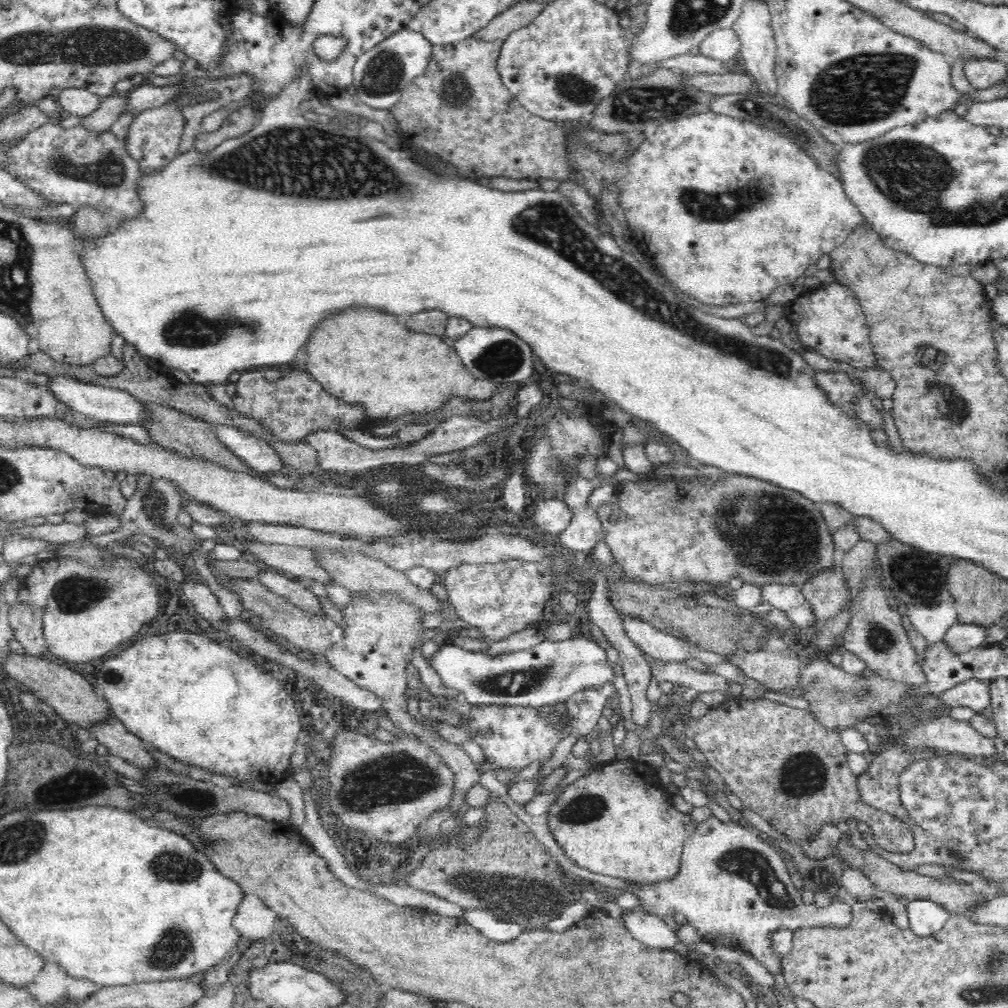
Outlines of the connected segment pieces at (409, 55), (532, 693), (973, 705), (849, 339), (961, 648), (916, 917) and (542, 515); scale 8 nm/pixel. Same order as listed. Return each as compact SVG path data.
M408 27L399 30L357 58L351 91L364 106L368 104L373 109L389 109L400 100L406 86L424 74L430 64L432 51L433 44L421 32Z
M575 632L572 637L565 641L546 641L510 654L501 654L496 657L488 655L485 651L472 652L464 650L455 644L441 641L438 651L429 661L440 676L441 683L446 688L456 688L461 692L461 697L470 705L508 705L529 706L552 706L560 702L566 702L575 692L584 689L596 689L606 682L612 682L615 678L614 669L608 664L604 651L604 644L589 640Z
M970 678L966 682L960 682L960 685L945 690L939 696L940 701L951 709L968 707L976 713L981 713L991 705L989 684L978 678Z
M838 281L828 284L792 301L786 309L787 318L794 323L801 344L830 360L846 362L854 368L876 368L876 353L869 339L868 327L863 308L856 293Z
M958 622L948 628L948 632L944 634L944 641L955 653L962 654L964 651L974 650L980 644L985 644L986 636L988 636L986 626Z
M914 900L905 902L909 919L909 928L918 936L927 937L940 932L950 916L941 905L931 900Z
M562 499L540 500L534 507L533 519L538 528L552 536L560 534L570 526L573 512Z

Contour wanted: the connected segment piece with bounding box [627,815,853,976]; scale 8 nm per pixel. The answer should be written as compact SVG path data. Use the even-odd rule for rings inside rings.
M714 815L710 816L709 821L698 824L694 834L687 838L681 854L681 865L674 878L654 884L634 883L628 888L628 892L638 897L639 908L642 910L661 919L662 916L673 917L674 914L684 914L688 922L702 934L704 942L746 952L761 964L764 971L772 973L772 976L781 972L783 968L782 958L774 953L770 945L772 934L776 930L789 928L795 931L800 928L825 926L847 927L853 917L850 904L841 902L837 897L833 897L831 904L825 907L804 903L773 842L742 821L732 820L724 823L722 820L716 820Z

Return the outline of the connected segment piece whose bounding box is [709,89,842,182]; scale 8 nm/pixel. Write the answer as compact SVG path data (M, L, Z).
M750 90L747 93L742 94L723 94L714 95L712 102L709 102L710 111L716 114L725 114L732 118L739 118L740 120L752 121L753 123L766 125L768 129L778 129L780 134L788 136L800 146L802 150L806 151L808 155L812 156L814 161L820 165L820 167L826 169L829 173L832 173L835 178L840 179L839 170L835 167L835 160L837 159L837 154L839 153L839 147L832 142L828 142L816 127L813 127L807 119L798 116L794 111L784 105L779 105L770 99L767 95L759 94L758 91Z

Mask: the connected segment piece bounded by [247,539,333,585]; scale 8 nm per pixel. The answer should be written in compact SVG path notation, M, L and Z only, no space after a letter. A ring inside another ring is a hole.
M253 539L247 546L258 562L264 562L270 570L281 572L293 579L308 579L332 584L330 573L318 563L316 553L311 548L290 546L288 544L270 544Z

